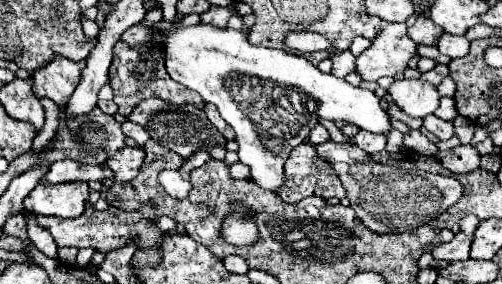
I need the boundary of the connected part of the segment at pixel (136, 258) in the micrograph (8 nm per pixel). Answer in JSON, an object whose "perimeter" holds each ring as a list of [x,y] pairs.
{"perimeter":[[[110,206],[104,212],[94,212],[94,216],[86,218],[72,218],[72,220],[62,220],[56,216],[36,216],[40,226],[48,228],[56,240],[58,246],[74,246],[74,248],[92,248],[96,252],[110,252],[116,248],[122,248],[126,242],[134,240],[136,242],[136,252],[132,256],[132,266],[136,268],[144,268],[146,264],[158,264],[158,260],[162,260],[162,252],[160,252],[160,240],[166,232],[158,230],[154,226],[156,218],[144,218],[140,212],[124,212],[118,210],[114,206]]]}

